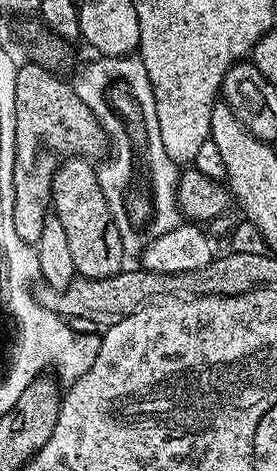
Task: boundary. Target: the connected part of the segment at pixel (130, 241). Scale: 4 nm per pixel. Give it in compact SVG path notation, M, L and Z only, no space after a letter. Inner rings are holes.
M132 54L129 56L100 56L94 57L93 62L81 69L76 78L72 79L72 85L79 98L86 103L87 108L95 114L95 118L100 122L102 131L111 135L112 142L117 146L117 152L121 157L107 158L102 164L98 165L97 177L99 178L100 189L103 190L104 198L107 200L112 218L119 226L120 236L123 238L123 248L127 256L138 257L144 248L138 232L132 225L128 214L125 212L126 195L130 189L129 180L133 176L133 160L127 155L134 151L134 144L120 116L112 109L108 99L109 89L114 82L123 82L131 88L133 96L141 108L143 124L146 126L146 140L143 151L147 156L147 166L151 176L151 192L153 201L153 214L149 224L150 235L162 236L173 230L183 222L180 212L180 205L177 202L177 184L180 180L180 165L168 158L167 152L163 147L162 139L159 135L158 114L155 111L155 94L151 88L151 80L147 75L147 68L143 64L140 55ZM141 240L141 241L140 241Z

